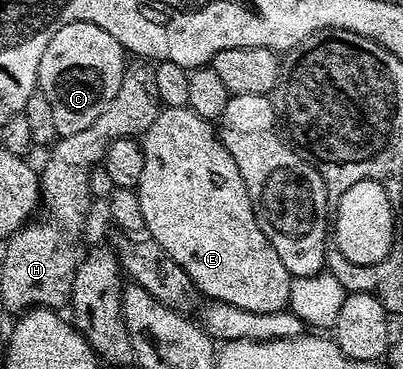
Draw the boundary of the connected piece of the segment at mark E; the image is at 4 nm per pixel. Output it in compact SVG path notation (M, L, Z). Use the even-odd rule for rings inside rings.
M164 107L144 133L142 144L144 162L138 194L147 236L156 240L165 253L185 269L193 286L199 292L201 289L205 298L234 303L234 307L255 313L288 309L293 276L286 271L286 263L278 259L278 251L274 251L262 227L258 227L242 171L238 171L234 155L221 143L217 126L199 117L193 109Z

